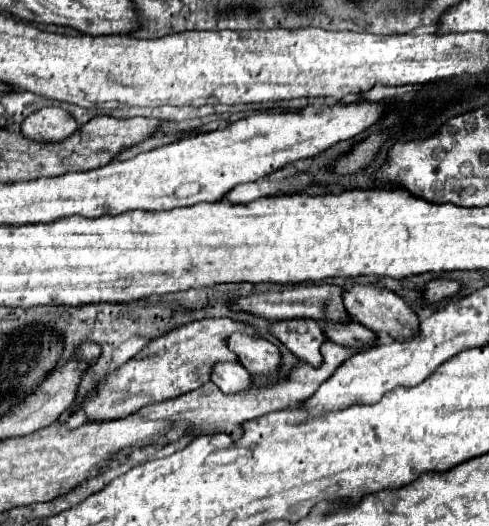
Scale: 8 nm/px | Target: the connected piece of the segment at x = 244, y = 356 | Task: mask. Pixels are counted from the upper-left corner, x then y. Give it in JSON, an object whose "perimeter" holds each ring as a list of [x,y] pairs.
{"perimeter":[[[234,333],[228,339],[228,347],[238,355],[240,363],[254,377],[270,377],[280,369],[282,353],[274,343],[266,339],[254,339],[244,333]]]}

